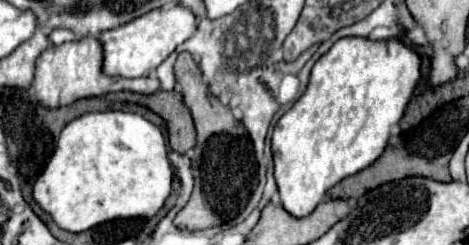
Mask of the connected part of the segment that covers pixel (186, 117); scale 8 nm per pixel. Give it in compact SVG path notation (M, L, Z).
M158 91L154 95L140 95L140 93L112 93L112 101L122 103L138 103L154 113L158 113L168 125L168 143L174 151L186 153L196 145L196 129L192 123L192 115L182 101L182 95L176 91Z

